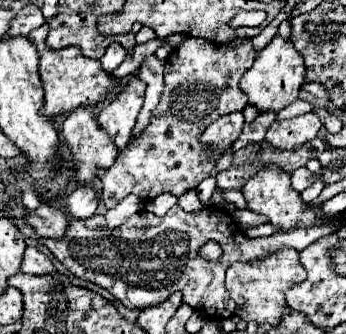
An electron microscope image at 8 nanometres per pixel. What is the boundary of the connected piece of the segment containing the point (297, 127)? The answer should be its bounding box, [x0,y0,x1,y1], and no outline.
[266,113,322,151]

